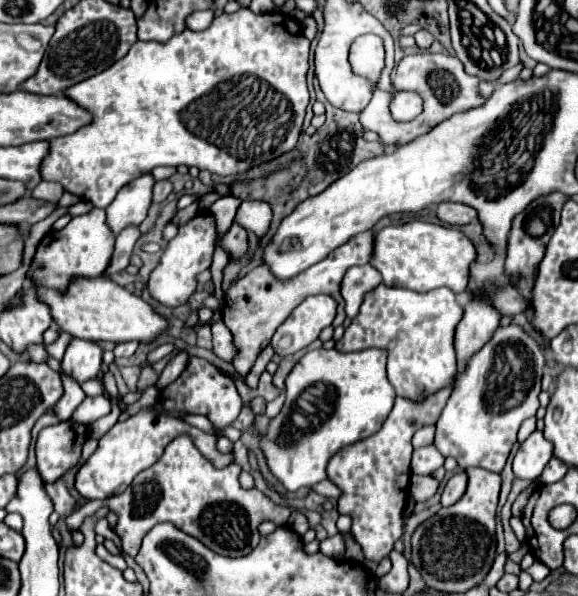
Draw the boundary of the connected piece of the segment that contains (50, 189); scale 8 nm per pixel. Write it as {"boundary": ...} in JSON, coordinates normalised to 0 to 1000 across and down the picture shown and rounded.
{"boundary":[[[69,305],[59,319],[55,319],[55,329],[62,332],[73,332],[73,336],[83,336],[83,339],[93,339],[100,342],[100,336],[107,332],[111,326],[111,315],[100,309],[100,305]]]}

